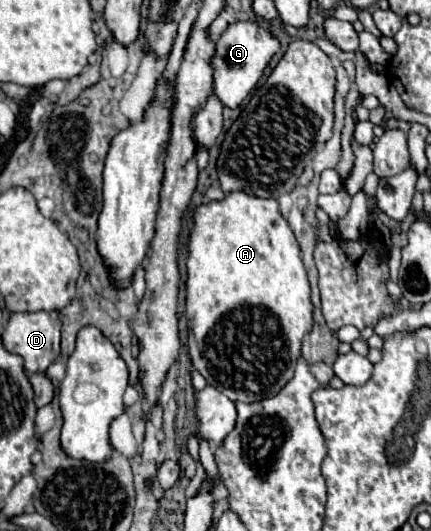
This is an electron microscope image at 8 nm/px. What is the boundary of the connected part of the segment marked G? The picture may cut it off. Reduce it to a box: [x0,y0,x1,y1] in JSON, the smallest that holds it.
[211,21,279,109]

